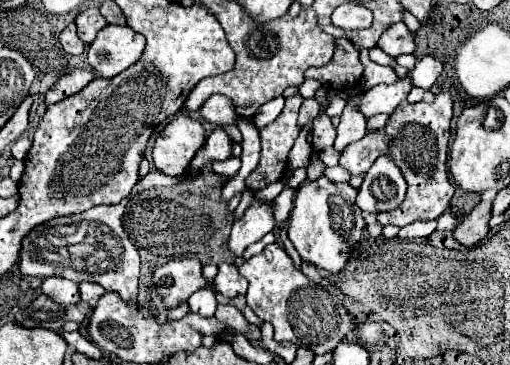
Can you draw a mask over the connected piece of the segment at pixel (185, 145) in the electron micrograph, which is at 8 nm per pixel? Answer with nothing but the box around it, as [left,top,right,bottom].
[155,115,207,177]

